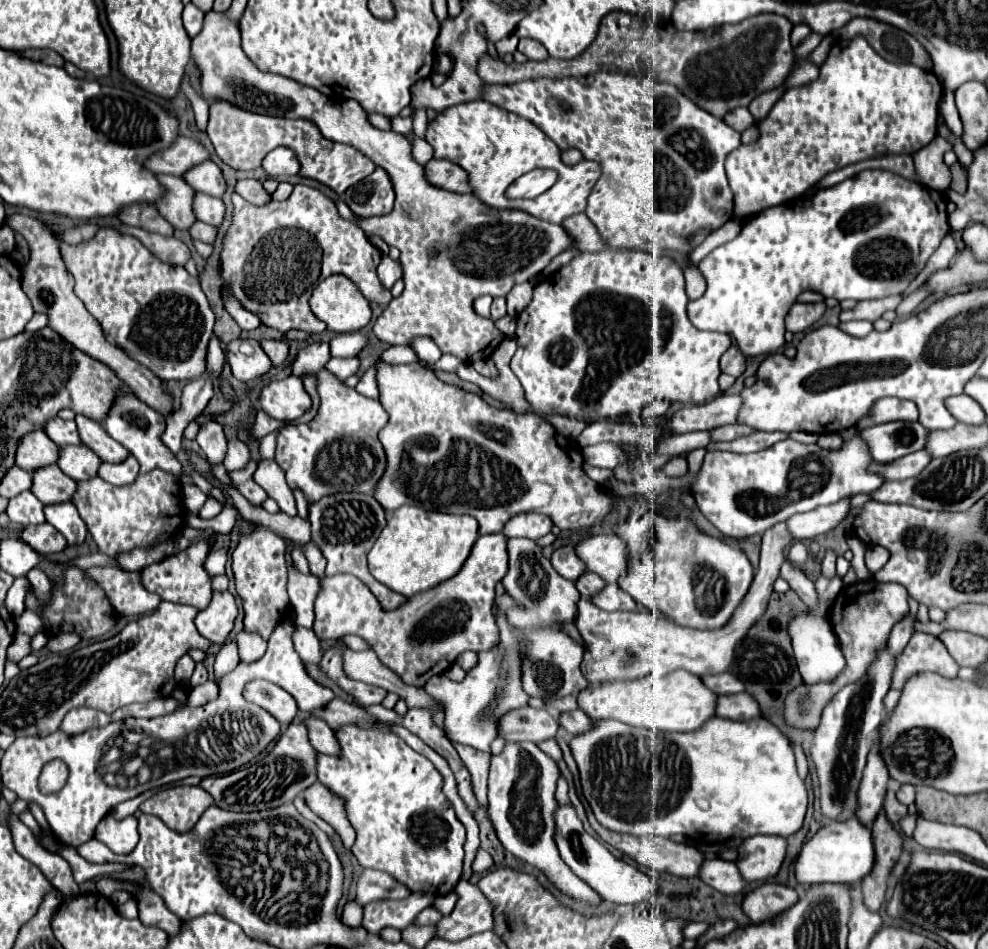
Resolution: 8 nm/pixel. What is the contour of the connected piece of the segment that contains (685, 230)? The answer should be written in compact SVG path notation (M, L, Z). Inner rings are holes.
M596 73L596 75L588 75L588 77L568 77L568 79L534 79L534 81L520 81L514 85L484 85L484 99L506 109L512 111L528 121L532 121L540 131L544 131L556 145L560 151L568 151L568 149L580 149L584 159L590 161L598 161L602 165L602 177L598 179L598 183L594 185L590 197L588 197L588 207L586 207L586 215L588 219L596 225L598 233L602 235L602 239L612 245L612 247L628 247L628 249L640 249L640 251L648 251L652 255L662 255L666 249L674 249L678 253L684 253L688 257L690 249L686 245L686 237L700 229L700 227L710 227L710 229L718 229L722 227L730 217L732 217L732 189L728 185L726 173L724 173L724 159L726 155L740 147L740 133L736 133L736 129L728 127L724 123L724 119L710 115L708 111L696 107L688 97L684 97L674 85L668 83L660 83L652 73L644 75L644 77L636 77L636 75L626 75L626 73Z

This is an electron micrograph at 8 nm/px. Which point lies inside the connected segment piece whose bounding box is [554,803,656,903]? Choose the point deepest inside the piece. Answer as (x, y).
(613, 879)

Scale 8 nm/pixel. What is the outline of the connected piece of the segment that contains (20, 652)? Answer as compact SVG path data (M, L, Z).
M16 635L14 641L8 647L8 659L12 663L18 663L22 657L26 657L30 653L30 645L28 645L30 637L28 635Z

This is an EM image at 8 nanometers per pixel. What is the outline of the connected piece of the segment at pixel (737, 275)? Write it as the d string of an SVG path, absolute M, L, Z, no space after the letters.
M872 169L810 197L764 209L744 219L740 233L732 241L702 259L704 263L698 269L706 277L708 289L702 299L688 303L688 317L700 329L730 333L744 355L776 353L784 345L784 317L792 301L806 289L838 301L864 301L904 293L950 231L946 201L946 193L926 189L896 173Z

